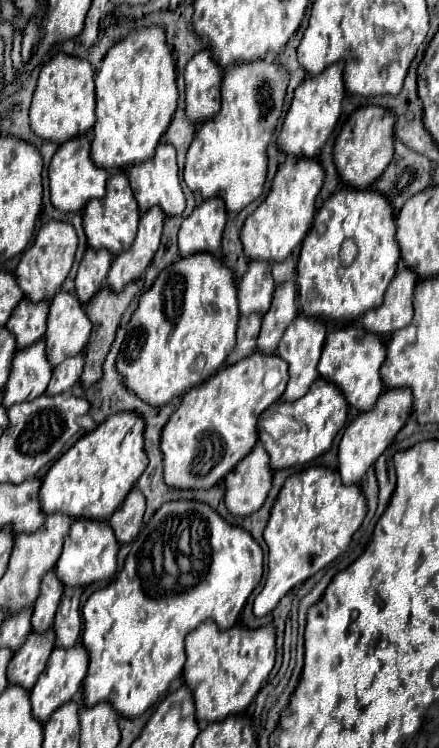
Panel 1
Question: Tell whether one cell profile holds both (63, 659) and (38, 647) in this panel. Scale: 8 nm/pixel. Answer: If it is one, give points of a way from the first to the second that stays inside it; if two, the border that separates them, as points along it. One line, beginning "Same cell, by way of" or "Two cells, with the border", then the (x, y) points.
Two cells, with the border (30, 691), (43, 673), (47, 660), (56, 647)

